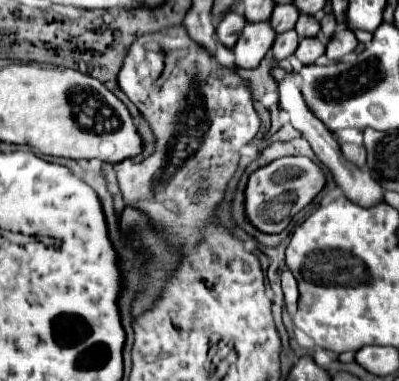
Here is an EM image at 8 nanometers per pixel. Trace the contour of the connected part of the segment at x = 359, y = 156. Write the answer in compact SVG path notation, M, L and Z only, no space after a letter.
M343 143L343 145L341 145L341 151L343 151L343 155L345 155L349 161L353 161L355 165L359 165L359 167L365 165L365 157L367 157L367 153L365 153L365 147L363 147L363 145Z

